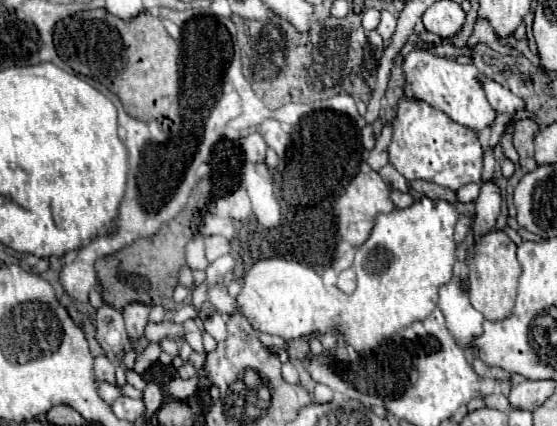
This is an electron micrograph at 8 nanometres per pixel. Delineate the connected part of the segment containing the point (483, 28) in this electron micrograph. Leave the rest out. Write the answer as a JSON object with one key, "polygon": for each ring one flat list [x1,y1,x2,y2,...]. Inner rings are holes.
{"polygon":[[479,19,479,21,475,23,473,35,469,37,467,45,475,45,475,43,485,43,485,45,489,45,491,49,507,53,507,55,521,56,520,52,510,46,497,43,497,35,495,35,495,31,493,31,493,27,489,25,489,21,487,21,487,19]]}

